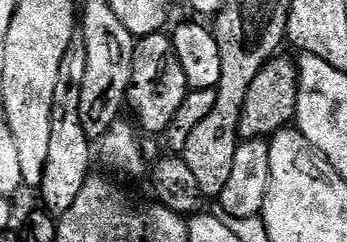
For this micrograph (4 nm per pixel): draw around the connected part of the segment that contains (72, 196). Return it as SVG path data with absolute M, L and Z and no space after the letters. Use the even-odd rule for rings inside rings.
M83 37L70 40L70 48L66 48L66 56L62 56L62 68L58 68L58 85L54 88L54 112L50 128L50 156L47 157L46 172L38 194L43 209L53 216L62 216L78 200L78 192L90 177L88 170L94 158L93 143L82 130L80 119L80 97L82 96L82 80L86 80L86 44Z

